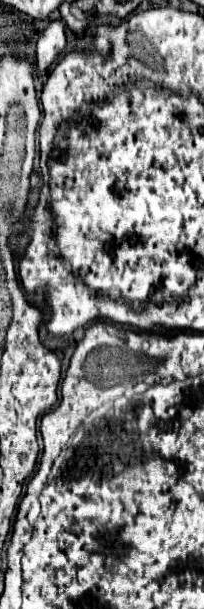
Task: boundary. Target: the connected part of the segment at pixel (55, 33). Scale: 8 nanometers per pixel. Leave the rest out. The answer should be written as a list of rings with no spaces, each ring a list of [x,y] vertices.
[[[52,19],[48,27],[42,31],[36,47],[36,57],[38,57],[38,71],[46,71],[58,53],[66,45],[66,35],[64,35],[64,23],[62,19]]]

